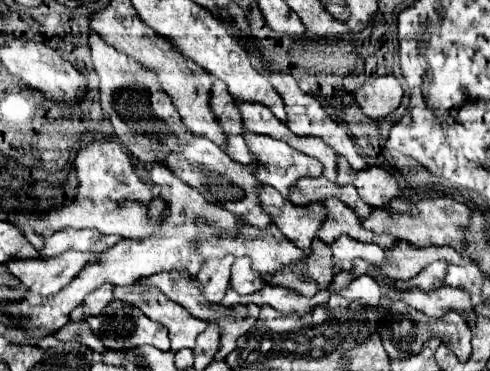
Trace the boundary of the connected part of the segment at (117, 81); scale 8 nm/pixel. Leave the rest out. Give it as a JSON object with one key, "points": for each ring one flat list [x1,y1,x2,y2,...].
{"points":[[93,30,89,32,89,48,93,68,99,76,103,114,111,120,117,138,129,154,139,158,143,164,165,162,183,182,197,188,209,202,225,206,229,212,243,216,247,224,253,224,257,228,271,226,271,218,263,212,259,204,259,192,263,184,259,184,255,176,255,166,233,162,211,140,195,138,181,122,181,116,171,104,171,98,161,90,155,72,143,68,143,64,131,60,125,52,111,48,111,44,107,44]]}

